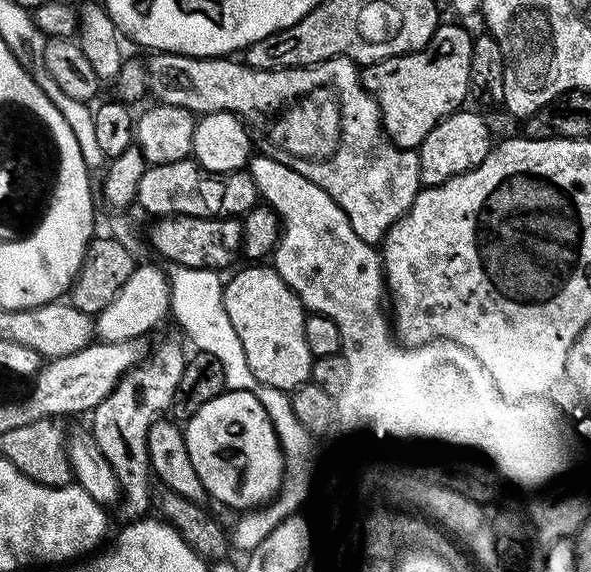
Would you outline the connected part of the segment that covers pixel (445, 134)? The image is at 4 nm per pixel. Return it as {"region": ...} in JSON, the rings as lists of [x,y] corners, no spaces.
{"region":[[[469,110],[452,111],[446,119],[438,121],[435,129],[431,129],[431,133],[423,137],[420,147],[416,148],[419,177],[424,186],[437,187],[451,177],[475,169],[475,165],[479,165],[483,157],[487,157],[487,153],[493,150],[495,138],[489,132],[488,121],[479,112]]]}

